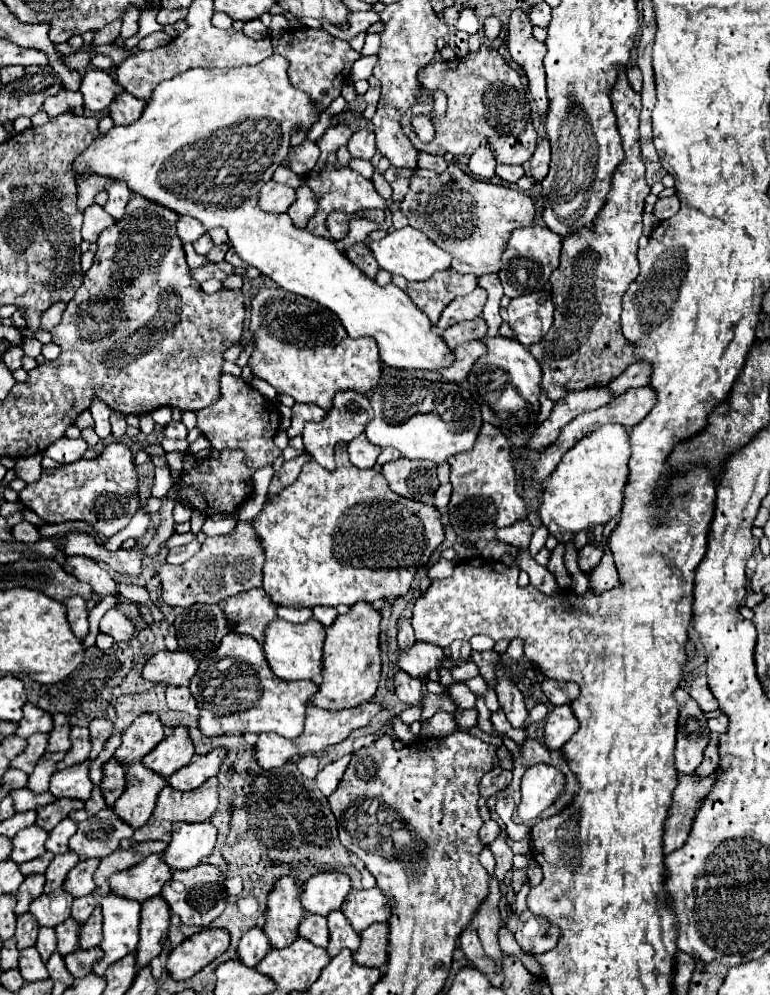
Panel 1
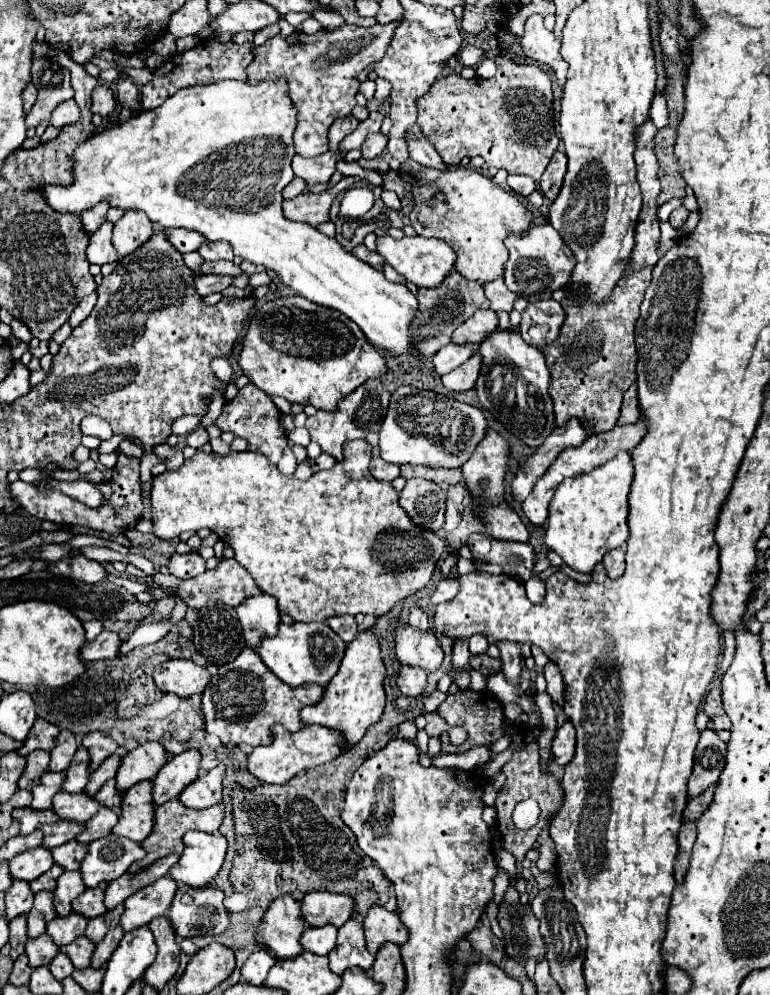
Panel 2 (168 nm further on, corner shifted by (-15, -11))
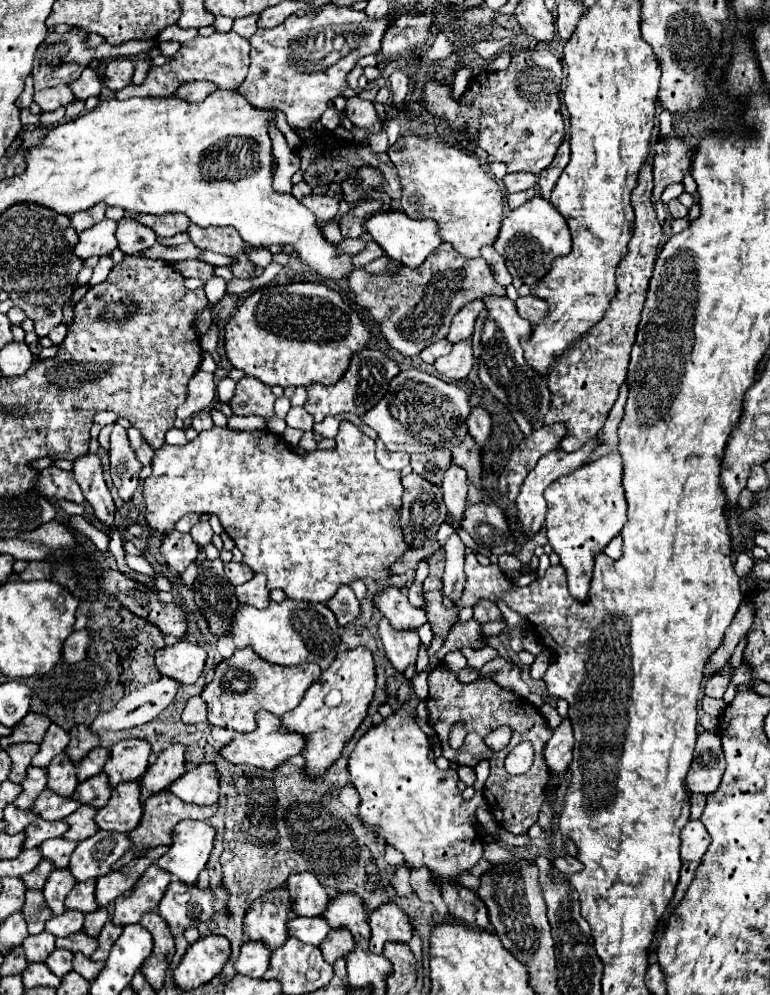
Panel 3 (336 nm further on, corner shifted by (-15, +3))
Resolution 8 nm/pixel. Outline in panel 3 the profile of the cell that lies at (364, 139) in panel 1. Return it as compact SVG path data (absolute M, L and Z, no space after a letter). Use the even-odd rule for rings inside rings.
M352 96L346 100L346 114L354 126L364 128L364 130L368 130L376 122L380 122L374 104L370 100L362 100L358 96Z

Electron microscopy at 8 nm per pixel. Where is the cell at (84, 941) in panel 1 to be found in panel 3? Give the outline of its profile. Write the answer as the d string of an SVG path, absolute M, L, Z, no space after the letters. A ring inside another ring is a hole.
M106 922L104 928L102 928L102 932L100 932L100 936L98 936L98 948L96 948L96 952L90 958L104 962L108 958L108 954L110 954L112 944L118 940L120 934L122 934L122 928L120 926L116 926L112 922Z

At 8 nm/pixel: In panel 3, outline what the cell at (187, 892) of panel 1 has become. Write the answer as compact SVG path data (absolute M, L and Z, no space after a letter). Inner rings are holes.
M178 880L170 882L164 898L160 900L158 914L166 920L170 928L188 928L198 922L206 922L212 916L214 894L210 888L200 890L196 886L184 886ZM182 888L182 890L180 890Z

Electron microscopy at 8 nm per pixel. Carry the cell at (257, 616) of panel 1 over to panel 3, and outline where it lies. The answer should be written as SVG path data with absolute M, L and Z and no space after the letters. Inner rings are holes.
M254 574L252 580L236 586L236 596L240 604L250 604L254 608L266 608L270 602L268 588L266 588L266 576Z

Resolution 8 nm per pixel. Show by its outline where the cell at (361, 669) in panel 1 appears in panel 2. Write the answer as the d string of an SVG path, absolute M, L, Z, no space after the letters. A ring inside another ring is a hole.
M372 628L358 630L356 638L346 646L346 654L340 662L338 672L328 682L322 702L314 706L306 706L302 710L304 724L322 724L334 730L340 730L346 740L346 748L354 746L366 730L376 724L384 712L386 704L386 692L384 692L384 678L386 678L386 666L380 652L378 636Z

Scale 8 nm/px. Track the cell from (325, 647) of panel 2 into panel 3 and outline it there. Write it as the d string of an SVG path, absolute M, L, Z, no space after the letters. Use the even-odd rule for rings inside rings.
M270 600L268 608L256 610L252 606L242 606L236 610L232 620L230 636L236 648L252 648L260 658L282 664L282 666L296 666L304 662L314 662L322 670L326 670L340 652L340 630L332 610L326 604L312 604L300 600Z

